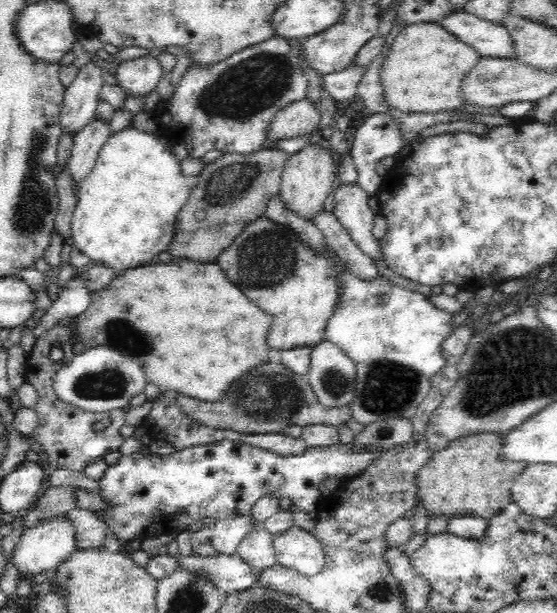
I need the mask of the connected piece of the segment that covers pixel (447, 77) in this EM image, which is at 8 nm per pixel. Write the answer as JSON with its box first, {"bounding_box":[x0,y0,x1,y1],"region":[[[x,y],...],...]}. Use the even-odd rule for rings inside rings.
{"bounding_box":[380,22,481,114],"region":[[[437,22],[409,24],[395,37],[380,68],[385,104],[405,114],[467,110],[468,104],[461,98],[461,82],[481,57]]]}

